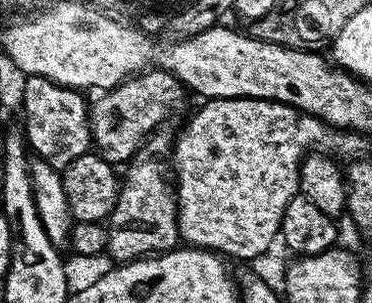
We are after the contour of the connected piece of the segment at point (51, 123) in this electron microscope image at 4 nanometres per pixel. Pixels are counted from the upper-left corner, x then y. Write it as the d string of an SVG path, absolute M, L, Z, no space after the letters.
M29 75L26 76L22 80L23 83L23 120L21 120L21 126L27 136L27 145L28 148L33 152L34 158L38 160L38 162L44 163L45 165L49 165L53 170L58 171L60 173L63 172L65 168L69 165L73 165L73 161L77 161L77 157L81 157L82 155L88 154L92 150L93 144L91 141L91 120L89 118L89 103L85 98L83 100L84 92L82 90L76 89L74 87L62 87L59 83L54 83L53 81L49 81L45 77L41 77L40 75Z

